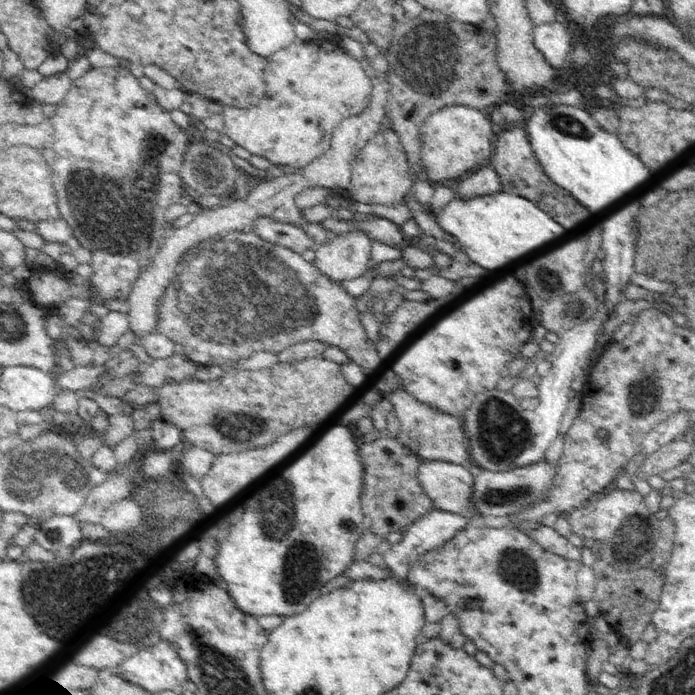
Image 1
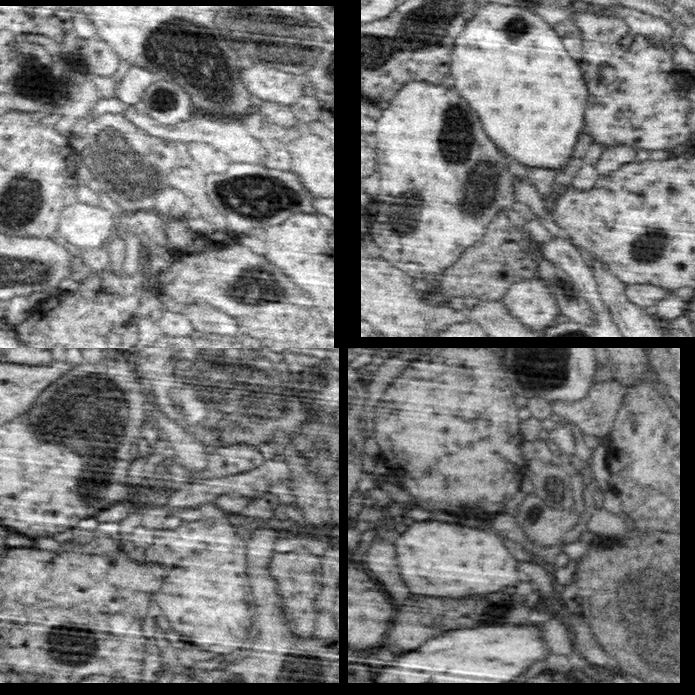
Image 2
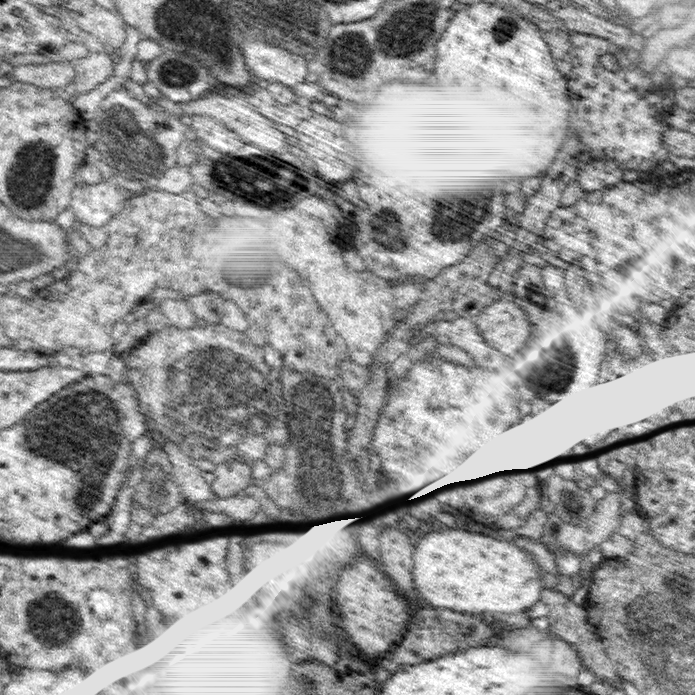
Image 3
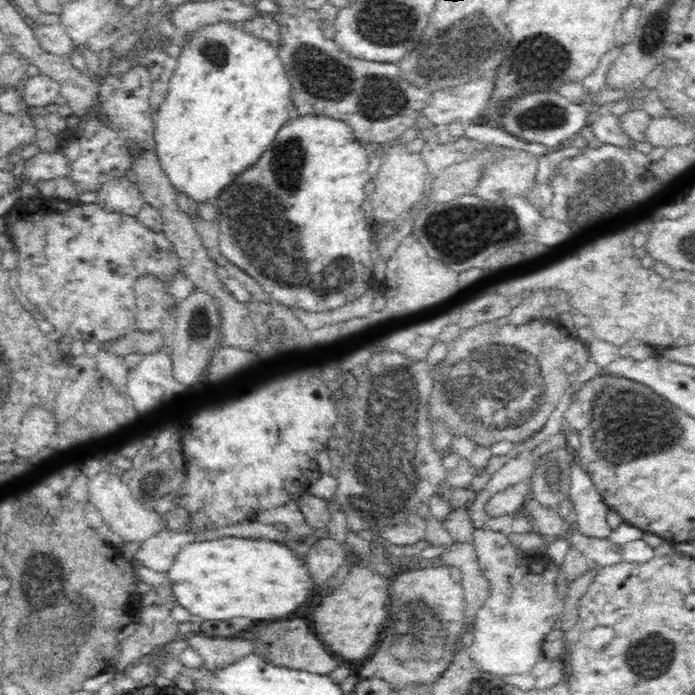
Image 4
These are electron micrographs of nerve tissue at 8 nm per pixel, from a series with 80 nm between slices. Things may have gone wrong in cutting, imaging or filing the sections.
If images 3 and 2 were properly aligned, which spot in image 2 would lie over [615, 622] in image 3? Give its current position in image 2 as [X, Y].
[603, 601]

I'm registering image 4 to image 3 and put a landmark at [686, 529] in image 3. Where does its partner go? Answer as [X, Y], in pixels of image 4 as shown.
[35, 510]

